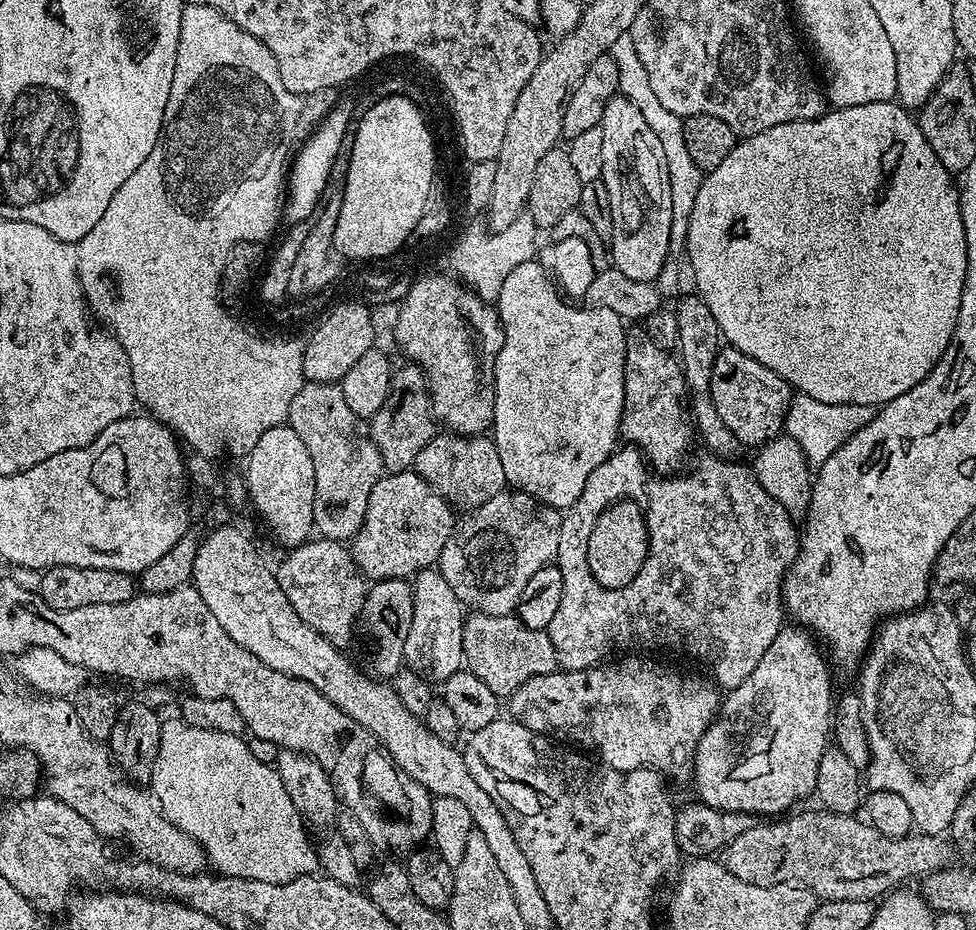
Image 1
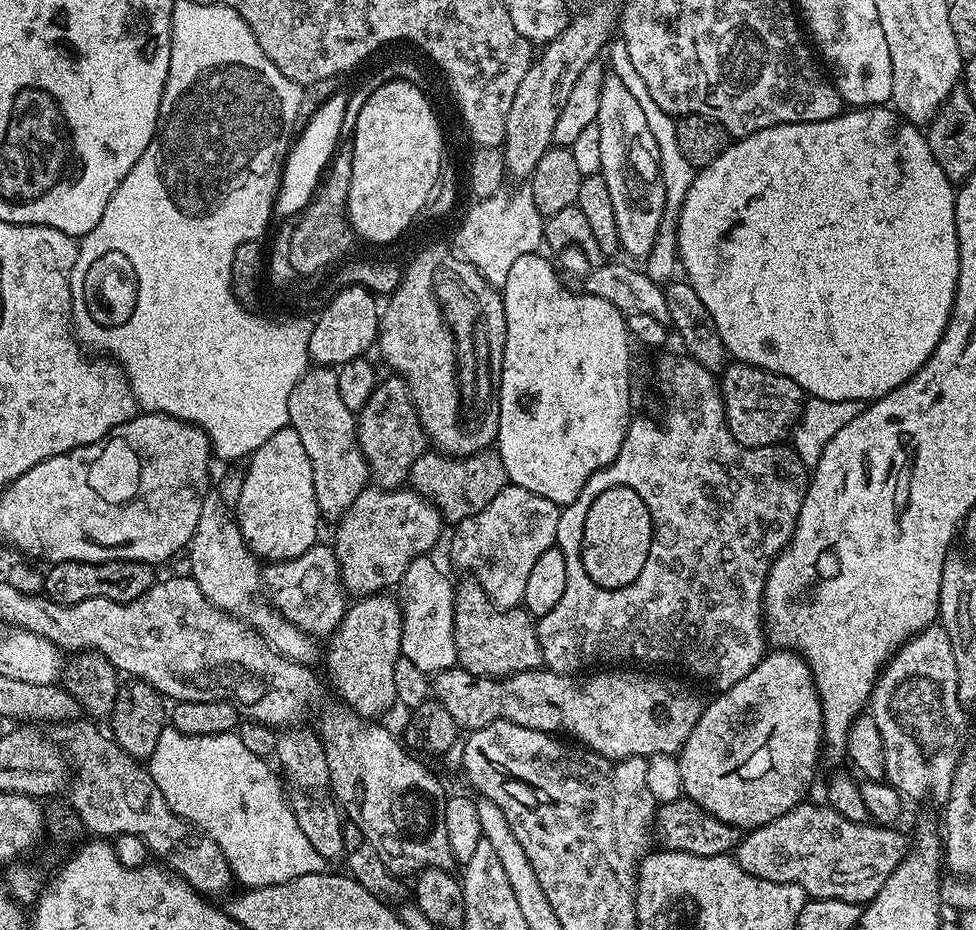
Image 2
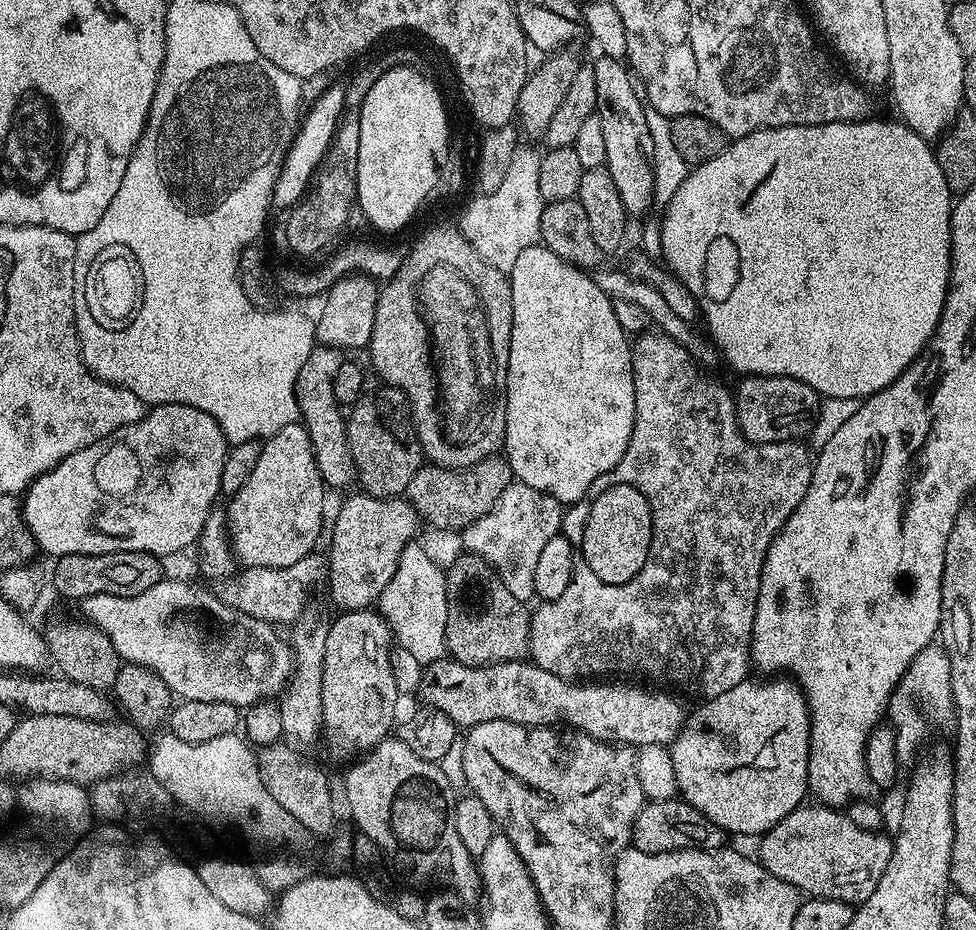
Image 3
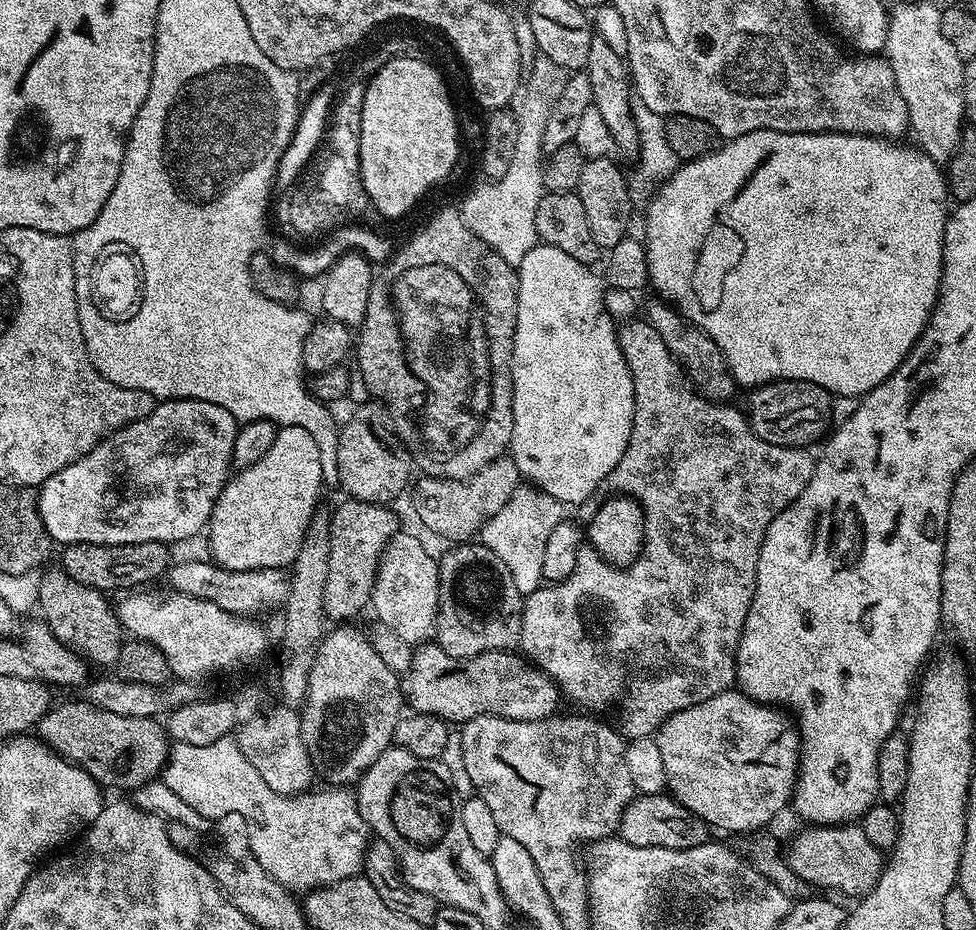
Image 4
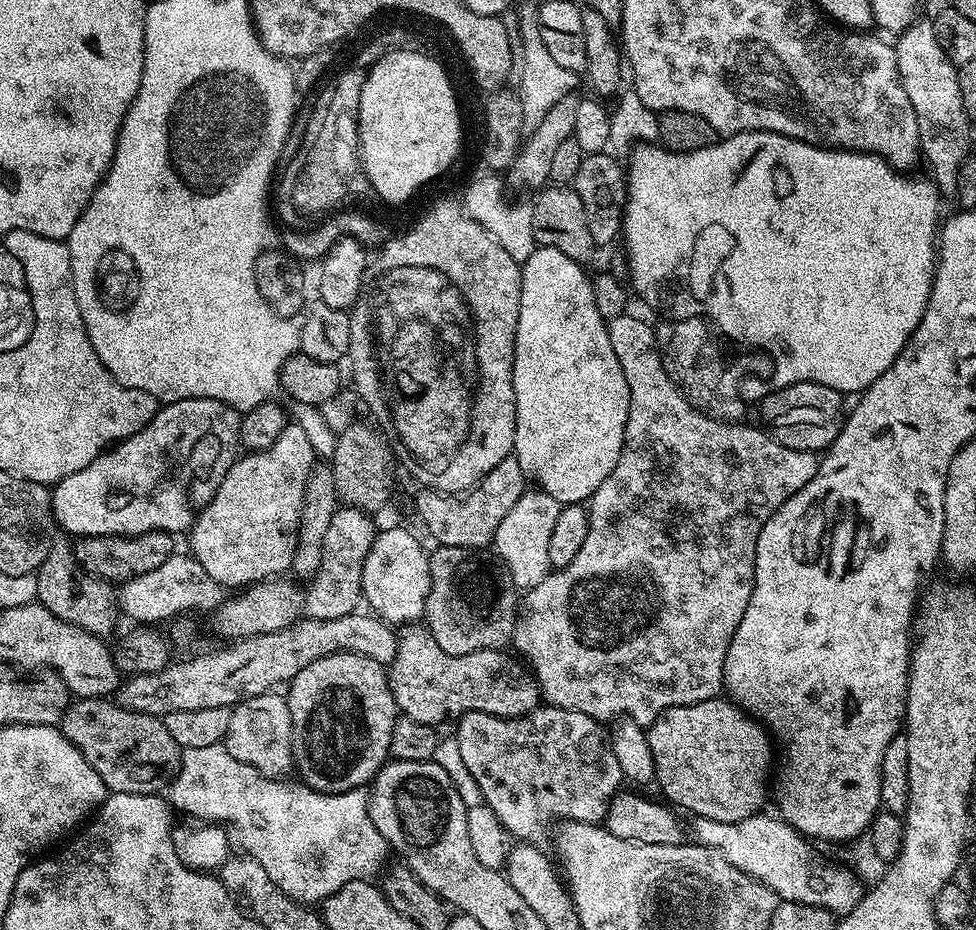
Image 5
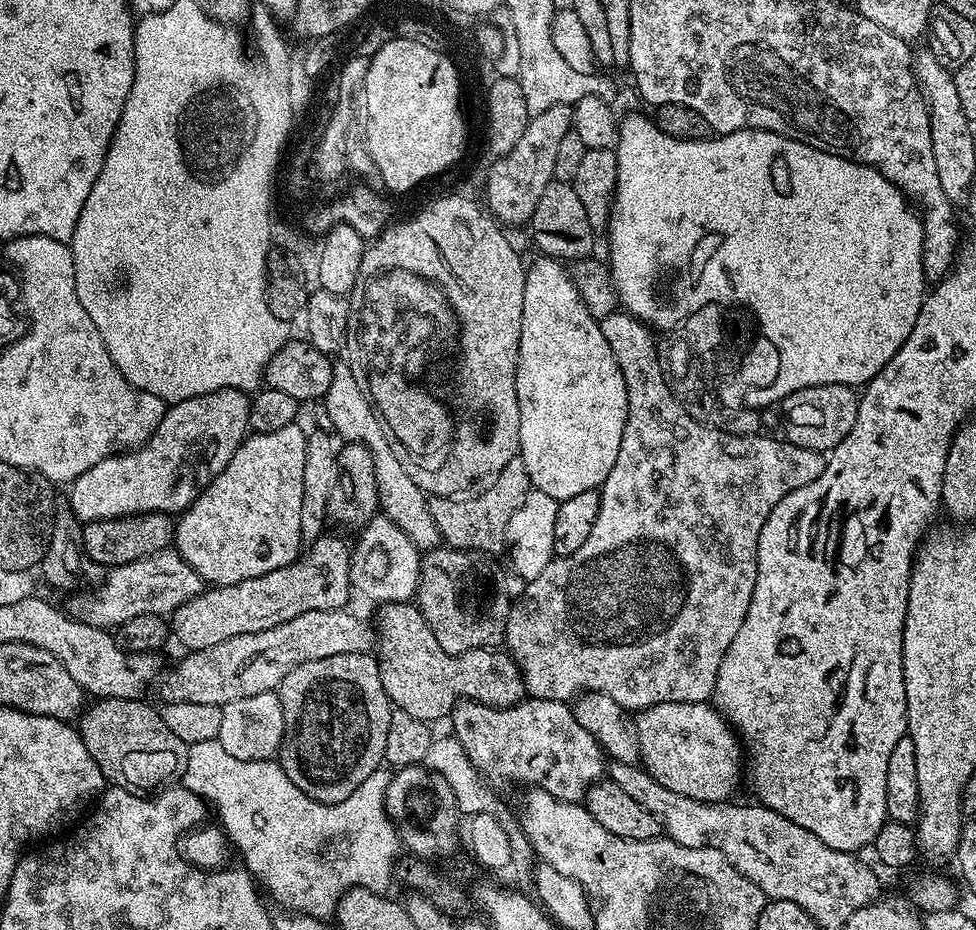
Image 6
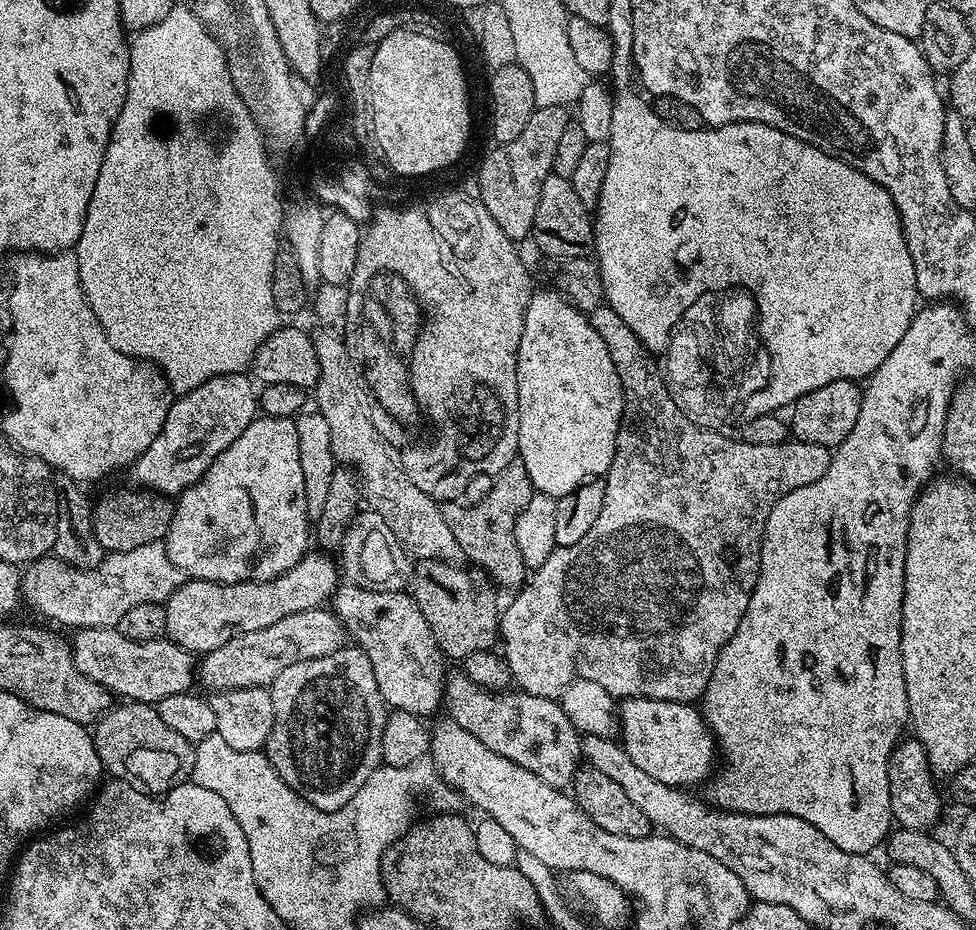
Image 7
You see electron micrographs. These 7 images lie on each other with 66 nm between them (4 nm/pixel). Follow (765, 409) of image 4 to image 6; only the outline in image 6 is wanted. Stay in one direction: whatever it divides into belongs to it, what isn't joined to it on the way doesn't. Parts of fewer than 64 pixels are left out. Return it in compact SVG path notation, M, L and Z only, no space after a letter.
M851 384L806 386L778 405L780 416L784 419L783 439L799 448L827 454L838 446L838 442L842 442L842 438L846 438L846 434L850 434L850 430L854 430L859 405L860 396Z

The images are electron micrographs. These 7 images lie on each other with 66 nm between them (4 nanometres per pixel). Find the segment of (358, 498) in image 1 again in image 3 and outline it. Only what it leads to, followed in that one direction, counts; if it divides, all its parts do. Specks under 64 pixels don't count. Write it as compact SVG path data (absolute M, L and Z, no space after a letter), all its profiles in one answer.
M317 346L312 349L306 362L302 362L302 370L298 370L296 379L299 419L310 434L320 476L329 489L344 488L351 480L353 483L356 476L356 468L352 465L352 455L346 438L346 416L341 405L336 403L336 375L344 361L341 349Z

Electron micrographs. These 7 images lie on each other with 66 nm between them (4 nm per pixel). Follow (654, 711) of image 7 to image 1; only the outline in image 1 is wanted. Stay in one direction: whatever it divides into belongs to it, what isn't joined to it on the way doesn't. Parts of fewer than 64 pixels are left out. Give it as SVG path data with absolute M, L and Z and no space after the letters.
M799 626L780 629L778 638L770 642L770 650L762 654L762 662L754 666L750 678L723 697L719 712L696 744L690 780L696 783L699 803L723 812L746 812L756 818L776 818L795 809L799 800L815 793L818 762L822 762L822 754L829 747L833 731L834 695L828 668L829 661L813 633Z

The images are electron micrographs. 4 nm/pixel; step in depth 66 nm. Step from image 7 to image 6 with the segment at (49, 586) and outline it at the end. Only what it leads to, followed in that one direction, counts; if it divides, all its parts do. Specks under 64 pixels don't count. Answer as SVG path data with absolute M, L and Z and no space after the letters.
M165 550L111 569L103 584L95 589L96 596L77 595L80 597L73 602L71 611L75 619L90 626L116 630L130 618L138 618L138 614L171 617L178 606L204 591L205 587L206 581L175 550Z

